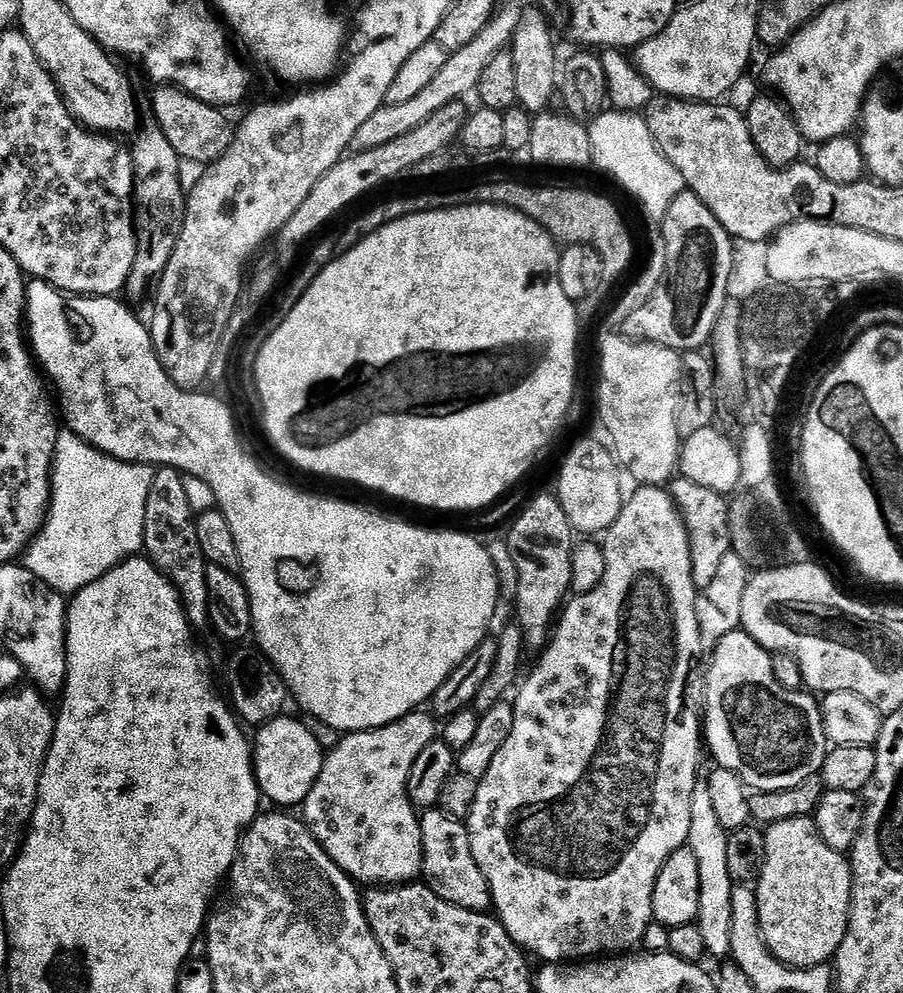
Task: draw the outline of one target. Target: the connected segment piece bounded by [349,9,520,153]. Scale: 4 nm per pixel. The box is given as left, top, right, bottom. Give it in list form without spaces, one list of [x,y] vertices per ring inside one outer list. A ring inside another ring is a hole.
[[[505,10],[499,11],[493,17],[491,23],[483,28],[482,33],[474,38],[473,42],[467,43],[466,46],[451,53],[437,77],[417,97],[406,103],[383,105],[374,112],[373,116],[366,120],[360,130],[356,132],[349,149],[353,153],[372,151],[392,142],[392,140],[396,140],[396,138],[407,135],[416,127],[420,127],[422,123],[429,120],[434,113],[440,111],[444,106],[455,101],[461,101],[464,97],[467,97],[466,94],[468,93],[471,95],[481,80],[483,71],[490,66],[491,59],[511,45],[520,14],[519,11]]]

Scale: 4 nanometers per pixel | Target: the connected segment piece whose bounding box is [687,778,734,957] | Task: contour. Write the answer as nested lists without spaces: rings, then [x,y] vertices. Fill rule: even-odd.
[[[707,779],[696,782],[694,802],[692,803],[692,825],[688,835],[687,847],[692,849],[694,858],[698,858],[700,871],[701,907],[698,923],[702,930],[702,939],[706,941],[706,953],[711,956],[727,957],[732,951],[732,923],[734,922],[734,902],[732,889],[734,882],[730,878],[730,865],[726,858],[729,833],[716,821],[714,806],[710,802],[710,790]],[[709,828],[712,832],[704,832]],[[708,904],[724,904],[724,908],[708,908]]]

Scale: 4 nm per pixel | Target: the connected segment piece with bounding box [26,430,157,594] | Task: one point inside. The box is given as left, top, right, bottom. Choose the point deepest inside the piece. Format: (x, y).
(98, 508)

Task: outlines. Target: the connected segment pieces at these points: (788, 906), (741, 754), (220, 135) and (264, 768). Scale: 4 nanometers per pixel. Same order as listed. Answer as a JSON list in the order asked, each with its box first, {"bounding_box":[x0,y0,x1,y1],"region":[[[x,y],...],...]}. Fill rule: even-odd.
[{"bounding_box":[754,816,854,968],"region":[[[799,816],[786,822],[767,825],[764,845],[764,869],[760,872],[754,891],[758,902],[760,933],[764,935],[766,946],[790,968],[818,968],[827,965],[840,949],[844,935],[848,932],[848,922],[852,918],[854,875],[852,876],[852,868],[848,865],[849,857],[826,846],[812,816]]]},{"bounding_box":[702,632,830,792],"region":[[[728,632],[713,648],[712,669],[706,672],[702,736],[715,763],[738,774],[756,792],[790,790],[817,779],[830,751],[817,697],[782,686],[774,676],[772,656],[748,632]]]},{"bounding_box":[150,85,236,166],"region":[[[159,85],[155,89],[150,96],[155,117],[170,145],[183,161],[208,166],[227,153],[234,142],[236,130],[221,109],[201,102],[175,85]]]},{"bounding_box":[254,714,326,810],"region":[[[288,714],[281,715],[259,729],[254,736],[254,767],[256,770],[256,783],[260,785],[260,791],[265,801],[273,800],[273,805],[288,810],[291,804],[303,805],[304,799],[310,794],[310,790],[318,782],[320,772],[324,768],[326,759],[325,749],[320,749],[316,736],[300,720],[291,720]]]}]

